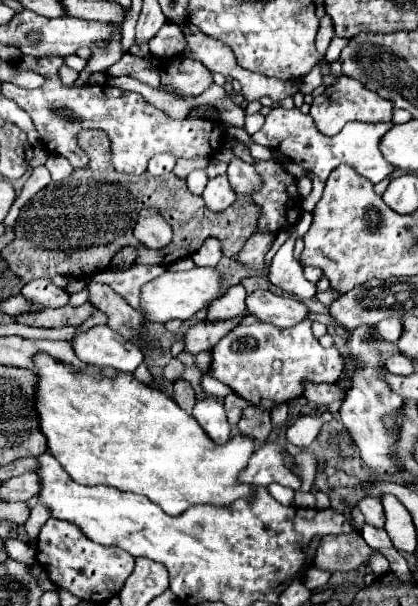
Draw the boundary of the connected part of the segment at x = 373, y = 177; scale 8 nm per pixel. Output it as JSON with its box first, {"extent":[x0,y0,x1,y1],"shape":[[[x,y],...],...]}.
{"extent":[251,108,395,184],"shape":[[[273,108],[267,118],[265,124],[259,132],[255,132],[251,136],[251,140],[259,146],[271,148],[275,152],[279,152],[281,156],[289,158],[291,162],[299,164],[305,172],[315,174],[319,180],[327,180],[329,174],[339,166],[339,164],[347,164],[351,166],[357,174],[361,174],[363,178],[371,180],[373,184],[381,182],[383,178],[387,178],[395,168],[389,166],[381,152],[379,152],[379,138],[381,134],[385,134],[393,124],[391,122],[347,122],[345,128],[335,134],[335,136],[325,136],[317,130],[313,118],[309,114],[303,114],[299,108]]]}

